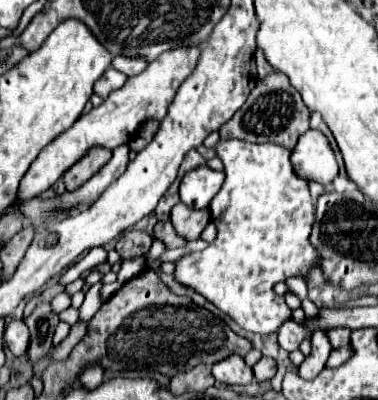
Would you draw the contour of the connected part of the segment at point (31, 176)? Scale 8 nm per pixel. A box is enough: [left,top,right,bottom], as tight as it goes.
[16,46,200,202]

